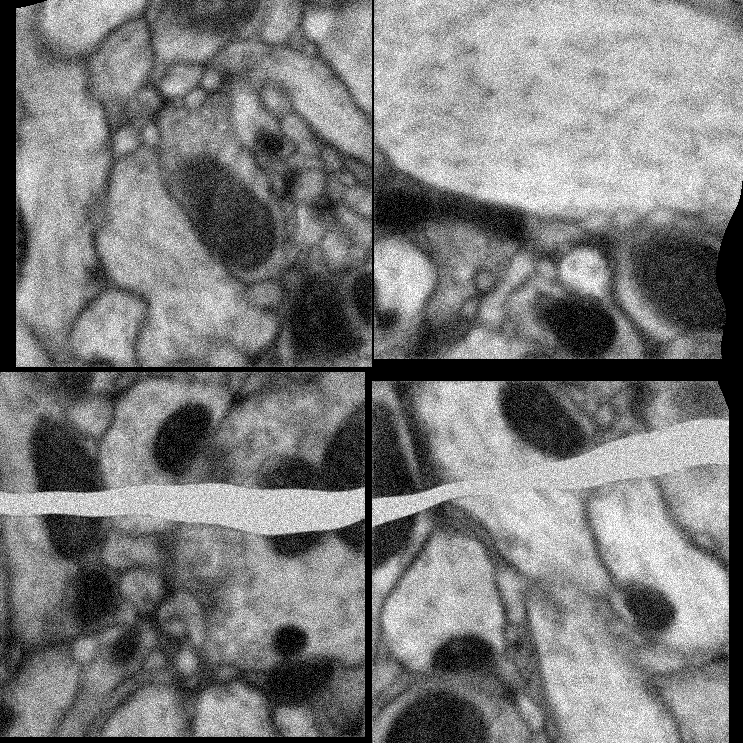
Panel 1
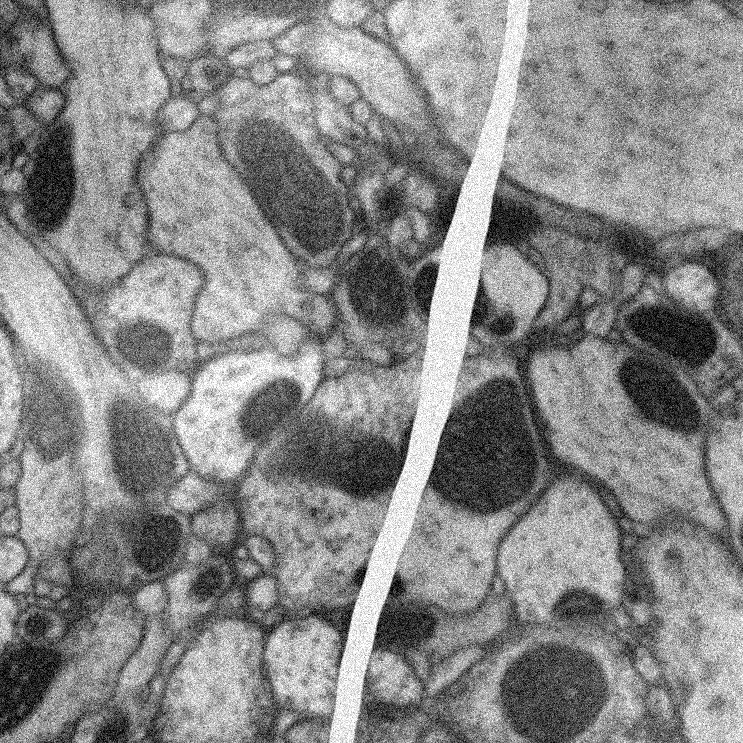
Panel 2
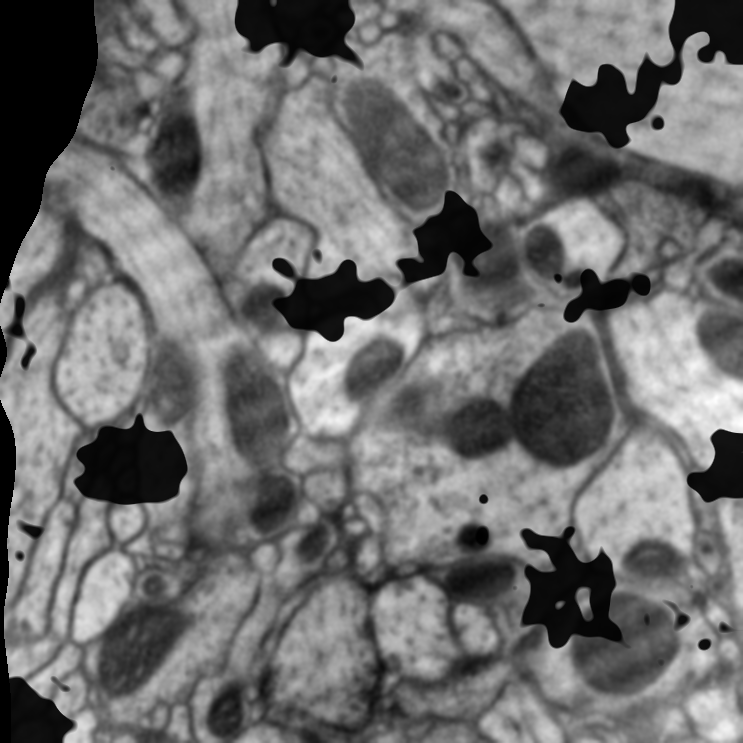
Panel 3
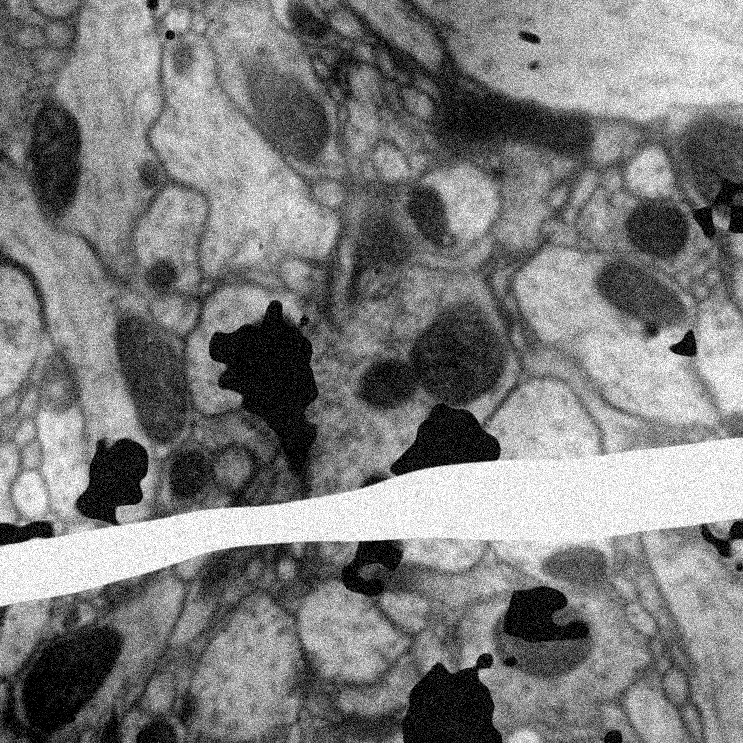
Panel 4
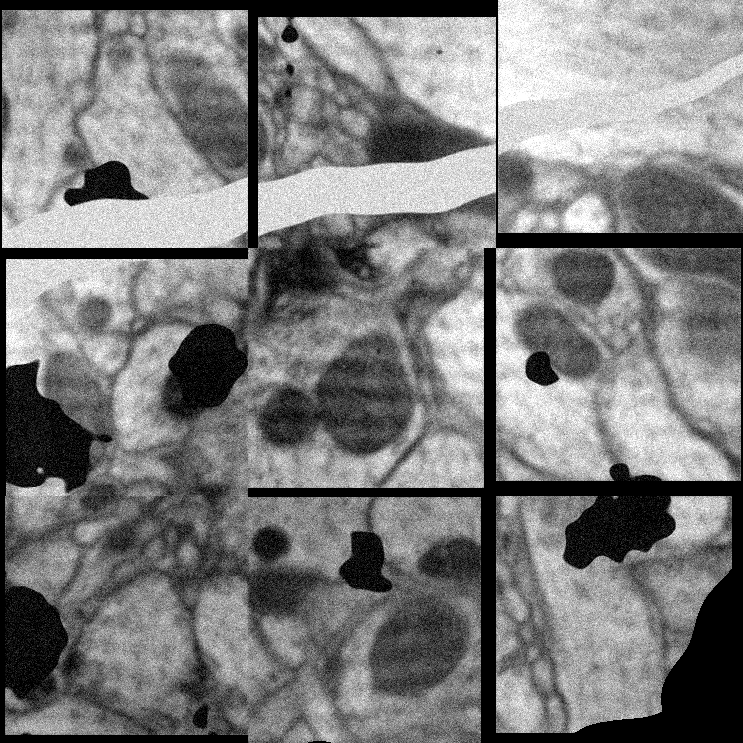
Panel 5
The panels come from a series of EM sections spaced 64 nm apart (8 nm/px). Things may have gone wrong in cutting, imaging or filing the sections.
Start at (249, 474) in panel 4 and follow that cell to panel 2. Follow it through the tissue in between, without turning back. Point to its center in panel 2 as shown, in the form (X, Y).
(218, 523)

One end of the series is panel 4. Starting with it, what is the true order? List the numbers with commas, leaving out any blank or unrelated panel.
4, 5, 1, 3, 2

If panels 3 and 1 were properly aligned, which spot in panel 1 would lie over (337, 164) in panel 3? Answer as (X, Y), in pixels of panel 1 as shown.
(164, 231)

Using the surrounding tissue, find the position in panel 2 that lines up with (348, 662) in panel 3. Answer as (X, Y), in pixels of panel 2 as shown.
(242, 704)

